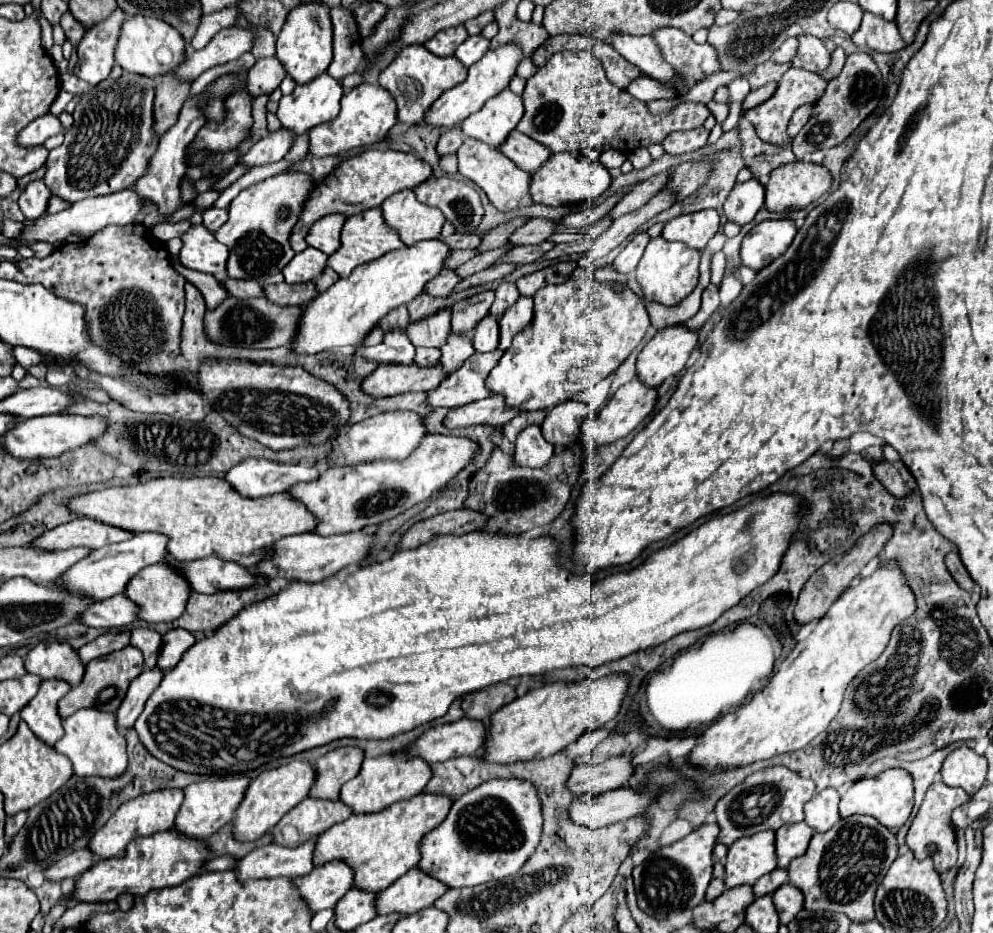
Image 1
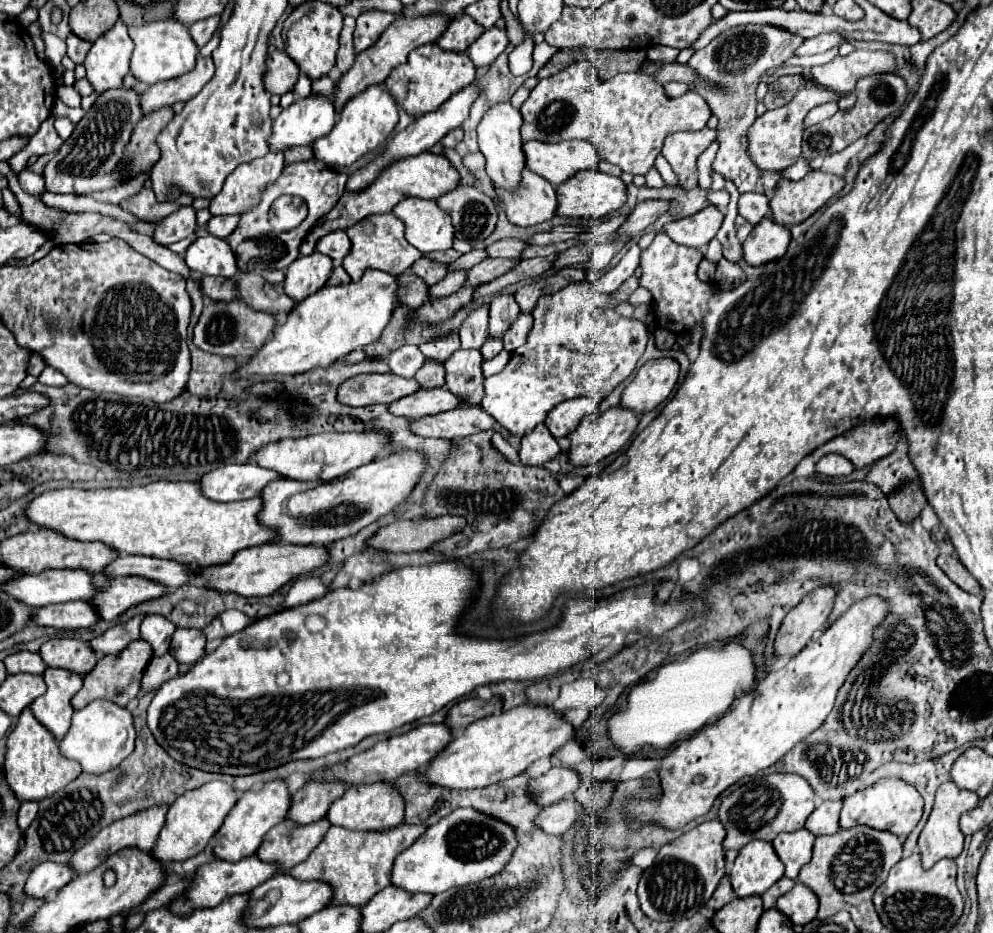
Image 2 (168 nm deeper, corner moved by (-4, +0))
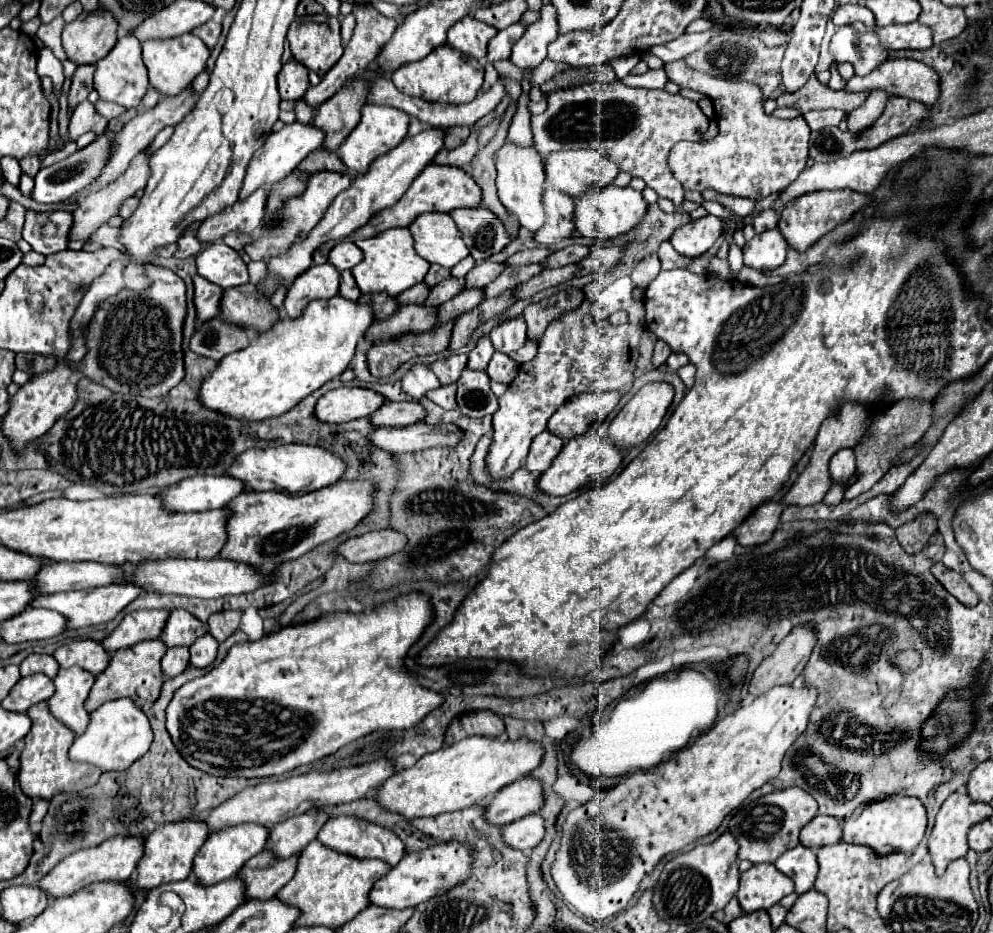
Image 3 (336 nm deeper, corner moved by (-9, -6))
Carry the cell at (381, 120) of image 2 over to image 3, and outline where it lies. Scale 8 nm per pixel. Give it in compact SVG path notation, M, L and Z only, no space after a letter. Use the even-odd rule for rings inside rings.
M365 104L361 108L359 124L353 128L353 132L343 140L343 144L337 150L339 158L351 172L363 174L377 156L389 152L407 136L407 128L409 128L409 116L405 116L405 112L397 112L397 108L385 104Z

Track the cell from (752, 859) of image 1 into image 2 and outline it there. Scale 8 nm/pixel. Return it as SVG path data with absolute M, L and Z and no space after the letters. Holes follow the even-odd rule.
M750 842L738 852L734 868L730 872L732 888L738 898L764 894L772 884L784 876L784 864L776 858L772 844Z

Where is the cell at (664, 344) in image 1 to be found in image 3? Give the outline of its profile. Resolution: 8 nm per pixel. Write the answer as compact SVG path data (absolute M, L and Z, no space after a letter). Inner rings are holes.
M651 382L651 384L645 384L625 406L623 410L615 416L615 420L611 422L609 426L609 442L629 450L631 446L639 446L641 442L645 442L661 424L671 400L673 400L673 386L669 382Z

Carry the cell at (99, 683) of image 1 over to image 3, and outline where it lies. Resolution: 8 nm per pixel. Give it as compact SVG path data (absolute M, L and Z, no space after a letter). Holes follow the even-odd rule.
M145 640L135 644L133 648L119 650L113 654L109 666L95 678L95 684L85 700L85 710L93 712L99 708L103 702L117 700L117 698L131 698L133 702L143 708L147 702L155 702L159 698L159 690L163 684L163 674L161 674L161 658L167 652L165 644L161 640Z

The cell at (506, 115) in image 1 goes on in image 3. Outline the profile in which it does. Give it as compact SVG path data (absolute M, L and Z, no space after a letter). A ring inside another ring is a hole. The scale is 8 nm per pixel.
M507 142L495 154L495 168L497 168L497 192L503 206L513 216L517 216L519 224L525 226L529 232L539 230L545 222L545 212L541 202L545 172L543 172L541 156L533 148L523 148L519 144Z

